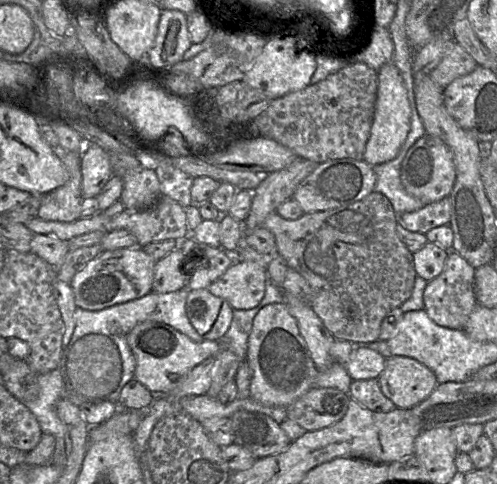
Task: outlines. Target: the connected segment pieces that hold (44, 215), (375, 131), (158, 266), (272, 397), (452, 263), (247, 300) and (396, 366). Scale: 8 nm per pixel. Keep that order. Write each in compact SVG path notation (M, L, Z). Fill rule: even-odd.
M60 145L53 148L68 172L67 182L58 189L43 195L37 217L45 221L73 222L80 218L82 195L81 152L72 152Z
M386 63L377 71L377 94L370 136L365 146L363 160L370 166L388 162L396 157L404 143L411 122L411 107L407 89L399 69Z
M174 249L158 260L154 267L152 292L169 293L187 287L186 255L180 249Z
M272 303L253 319L245 361L251 369L249 397L265 406L287 407L315 385L318 369L288 305Z
M449 250L442 272L429 281L423 293L424 310L439 326L463 330L478 305L475 294L475 269L459 253Z
M235 260L227 271L207 288L226 300L232 309L256 307L265 295L266 267L254 261Z
M406 356L386 358L385 367L377 379L382 393L401 409L418 405L438 386L433 371Z

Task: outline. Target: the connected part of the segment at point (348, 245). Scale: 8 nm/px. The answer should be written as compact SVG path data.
M373 191L363 199L335 209L304 213L296 220L287 220L273 212L263 226L270 230L276 241L278 253L288 267L299 272L309 283L313 299L311 307L335 339L355 345L379 340L381 323L394 308L410 298L416 271L413 253L399 239L396 232L397 214L389 199Z

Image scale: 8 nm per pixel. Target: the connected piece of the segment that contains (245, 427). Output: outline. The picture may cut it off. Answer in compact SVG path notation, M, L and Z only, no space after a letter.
M238 410L231 417L234 443L249 450L256 459L285 450L292 440L271 417Z

